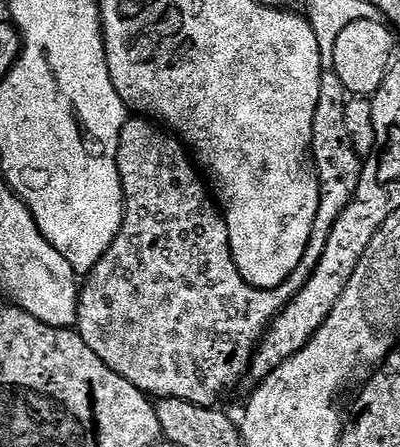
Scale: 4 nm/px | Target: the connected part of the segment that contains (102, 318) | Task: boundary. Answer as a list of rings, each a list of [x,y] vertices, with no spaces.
[[[333,72],[324,73],[321,80],[321,96],[317,100],[317,112],[313,116],[311,156],[315,160],[315,171],[319,177],[319,207],[317,208],[317,216],[313,220],[312,238],[305,248],[305,256],[301,256],[301,264],[297,264],[297,268],[293,268],[291,275],[272,290],[259,290],[255,286],[250,286],[241,276],[241,272],[231,255],[229,232],[216,199],[209,193],[192,155],[188,153],[183,143],[174,133],[165,132],[162,125],[156,124],[146,116],[128,117],[126,124],[121,128],[121,136],[117,144],[117,172],[121,176],[121,184],[123,185],[123,223],[113,240],[113,244],[109,244],[109,252],[105,252],[105,256],[101,256],[101,260],[97,260],[95,267],[86,275],[87,282],[85,278],[82,283],[79,291],[77,320],[75,321],[81,340],[85,340],[85,344],[89,344],[89,348],[93,348],[93,352],[97,352],[97,356],[101,356],[105,365],[113,368],[113,372],[117,372],[117,376],[125,376],[125,380],[129,380],[129,384],[133,384],[144,394],[154,396],[156,399],[180,398],[198,406],[210,406],[212,408],[220,405],[219,397],[226,390],[233,389],[242,380],[243,374],[245,378],[259,339],[267,333],[267,327],[275,321],[275,317],[301,292],[301,288],[305,288],[309,276],[317,268],[317,260],[321,260],[321,252],[325,252],[326,238],[333,232],[341,212],[345,212],[345,208],[351,203],[357,192],[357,184],[363,171],[363,162],[361,155],[353,148],[353,140],[349,140],[349,132],[345,129],[345,108],[348,101],[349,95],[339,77]]]

